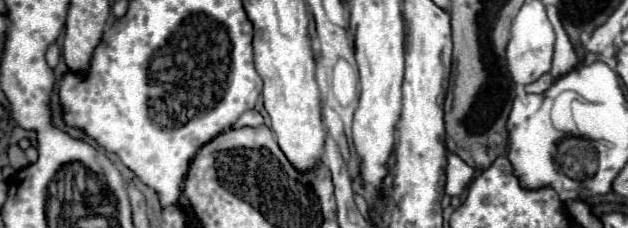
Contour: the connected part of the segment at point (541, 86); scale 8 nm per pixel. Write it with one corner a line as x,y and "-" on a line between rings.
545,73
545,75
539,77
535,83
527,85
525,91
527,91
527,93
545,93
551,85
553,85
553,75
551,75
551,73

